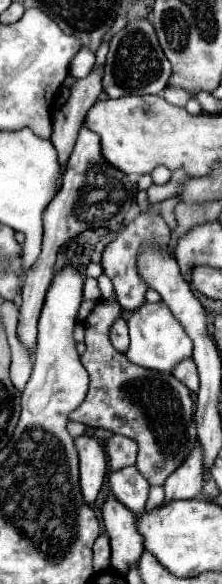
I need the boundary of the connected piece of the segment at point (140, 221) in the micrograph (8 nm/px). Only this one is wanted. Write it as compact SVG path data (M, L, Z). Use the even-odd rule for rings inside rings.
M152 206L148 212L144 214L138 214L136 218L132 218L120 232L118 236L106 246L106 250L102 252L102 268L104 268L104 274L112 280L114 284L114 294L120 302L120 306L124 310L136 310L144 304L144 292L148 290L146 282L138 276L136 272L136 254L138 254L138 248L146 242L154 240L156 244L162 242L166 244L170 240L170 228L168 224L164 222L164 218L160 216L160 210L158 206Z

